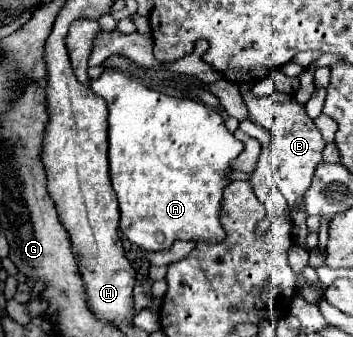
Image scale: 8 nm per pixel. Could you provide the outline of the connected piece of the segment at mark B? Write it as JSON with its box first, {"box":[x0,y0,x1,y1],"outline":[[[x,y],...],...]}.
{"box":[241,90,325,206],"outline":[[[249,90],[241,94],[245,106],[249,108],[251,122],[267,128],[271,132],[271,148],[269,148],[269,174],[275,180],[275,186],[285,196],[289,206],[295,206],[303,200],[305,190],[311,186],[313,172],[321,162],[321,150],[325,148],[321,132],[315,128],[313,120],[305,114],[305,106],[297,104],[291,94],[273,92],[271,96],[257,98]]]}

